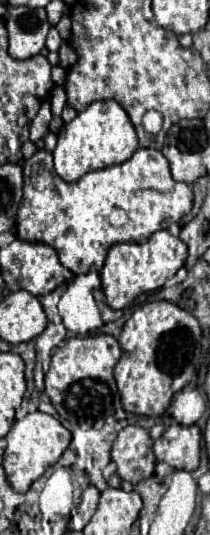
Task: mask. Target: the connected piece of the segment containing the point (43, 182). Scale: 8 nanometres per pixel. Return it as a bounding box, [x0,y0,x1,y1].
[17,148,193,274]

